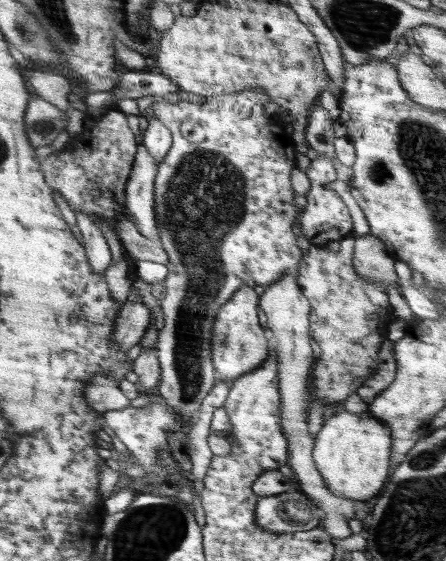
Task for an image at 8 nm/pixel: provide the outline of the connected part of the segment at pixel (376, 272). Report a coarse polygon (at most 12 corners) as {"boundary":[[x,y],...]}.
{"boundary":[[373,234],[354,238],[359,278],[400,282],[395,258]]}

